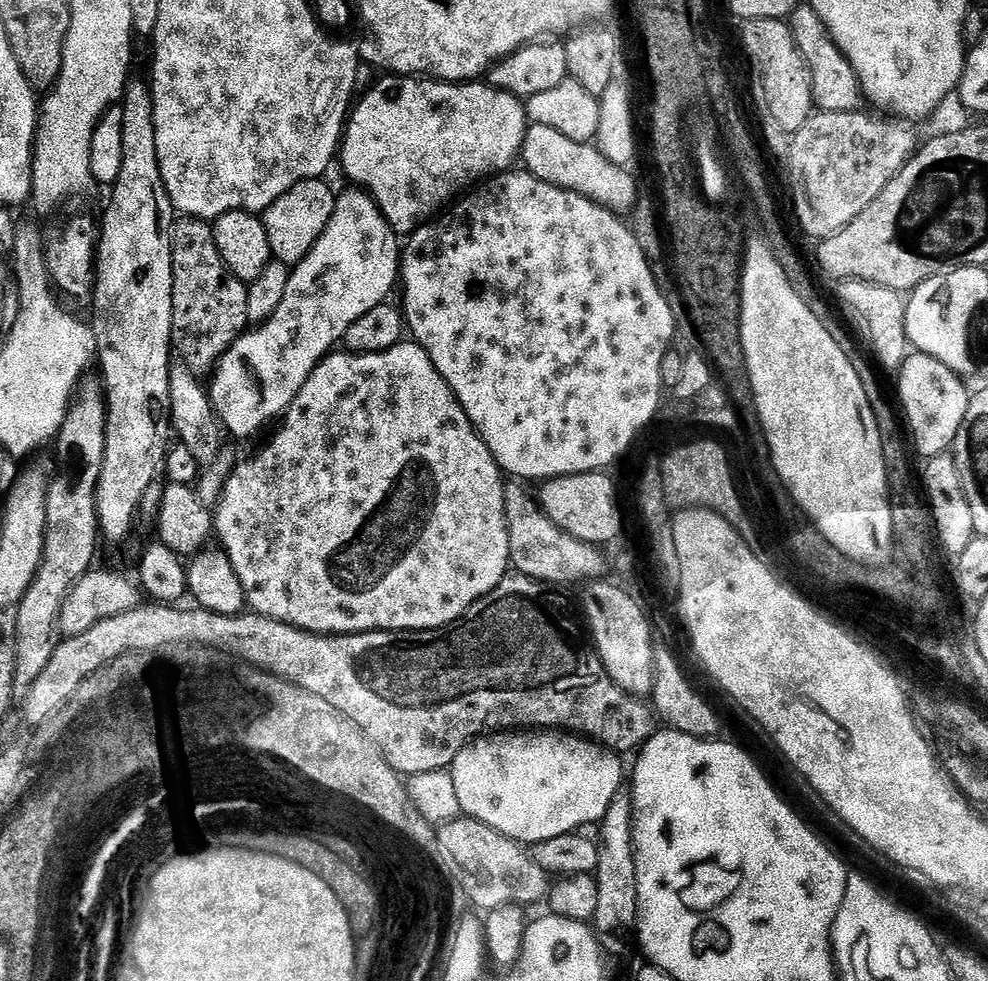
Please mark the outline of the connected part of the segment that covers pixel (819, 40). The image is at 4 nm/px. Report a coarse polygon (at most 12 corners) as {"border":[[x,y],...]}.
{"border":[[807,2],[790,17],[822,112],[858,112],[850,62]]}

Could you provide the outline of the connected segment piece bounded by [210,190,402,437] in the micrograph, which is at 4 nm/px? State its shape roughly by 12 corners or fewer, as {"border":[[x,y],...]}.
{"border":[[341,191],[286,294],[211,373],[229,437],[283,417],[397,287],[401,241]]}

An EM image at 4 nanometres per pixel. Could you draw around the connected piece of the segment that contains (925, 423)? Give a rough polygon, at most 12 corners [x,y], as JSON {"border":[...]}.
{"border":[[913,351],[898,394],[917,452],[947,453],[971,400],[938,358]]}

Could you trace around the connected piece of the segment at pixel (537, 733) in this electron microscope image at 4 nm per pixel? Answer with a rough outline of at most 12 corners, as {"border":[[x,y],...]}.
{"border":[[501,730],[454,758],[460,811],[525,846],[599,825],[619,755]]}

